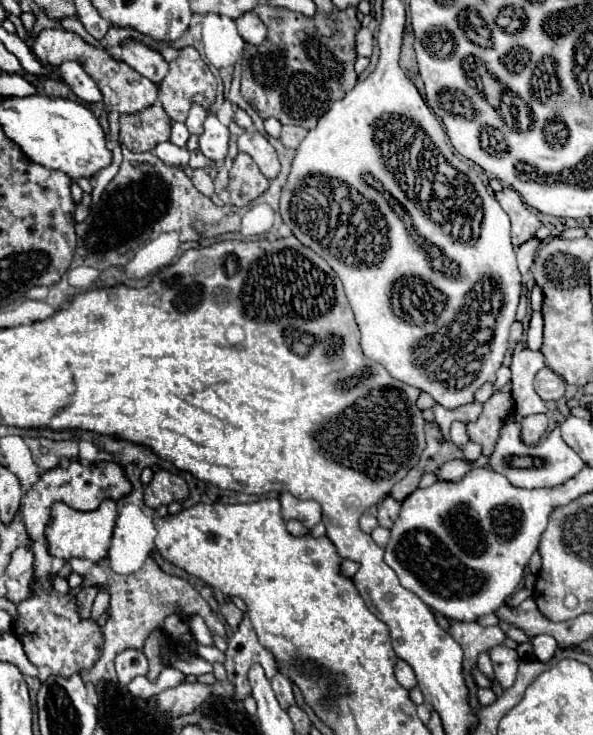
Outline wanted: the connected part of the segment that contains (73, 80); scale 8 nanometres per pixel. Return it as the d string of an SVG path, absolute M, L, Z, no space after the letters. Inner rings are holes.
M63 62L59 68L59 74L63 76L63 80L69 84L69 88L77 94L77 98L81 98L83 102L89 104L97 104L103 100L103 94L99 92L97 84L93 82L93 78L83 70L81 64L77 62Z

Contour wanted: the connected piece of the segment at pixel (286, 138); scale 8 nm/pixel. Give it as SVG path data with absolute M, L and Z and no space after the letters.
M283 126L279 140L287 148L297 148L305 136L307 136L307 130L301 126Z

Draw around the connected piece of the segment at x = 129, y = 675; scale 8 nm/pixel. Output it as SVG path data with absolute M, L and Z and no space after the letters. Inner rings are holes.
M123 650L115 656L115 670L121 684L129 684L135 676L147 674L147 658L141 650Z

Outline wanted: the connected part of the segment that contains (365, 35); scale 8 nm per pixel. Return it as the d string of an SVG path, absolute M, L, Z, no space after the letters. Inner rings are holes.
M361 28L357 32L357 54L371 56L371 50L373 50L373 34L369 28Z

